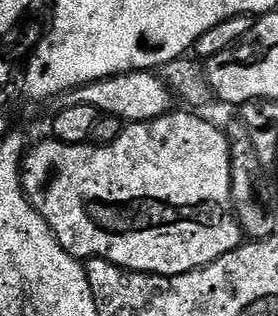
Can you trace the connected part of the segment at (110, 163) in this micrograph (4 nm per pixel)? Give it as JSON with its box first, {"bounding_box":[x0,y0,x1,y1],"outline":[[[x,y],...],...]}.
{"bounding_box":[21,110,245,276],"outline":[[[172,110],[167,115],[157,118],[156,120],[150,120],[149,122],[141,122],[140,124],[127,124],[124,127],[121,135],[112,142],[112,144],[100,144],[96,146],[94,143],[88,142],[86,144],[60,144],[58,140],[54,138],[47,138],[44,144],[36,143],[34,147],[30,149],[22,157],[21,160],[21,184],[25,189],[30,201],[35,205],[37,211],[43,216],[45,223],[51,228],[51,233],[57,238],[57,242],[63,249],[65,249],[70,256],[78,258],[80,261],[86,262],[92,258],[97,260],[107,260],[110,264],[115,264],[119,268],[128,268],[130,272],[148,272],[154,276],[176,276],[177,274],[185,274],[186,272],[192,272],[198,268],[205,267],[206,264],[212,264],[217,258],[221,258],[225,254],[229,254],[234,248],[239,247],[244,243],[245,235],[242,229],[239,227],[239,223],[232,212],[231,207],[231,143],[228,140],[228,134],[224,129],[217,128],[210,125],[209,122],[203,121],[199,115],[191,110]]]}

